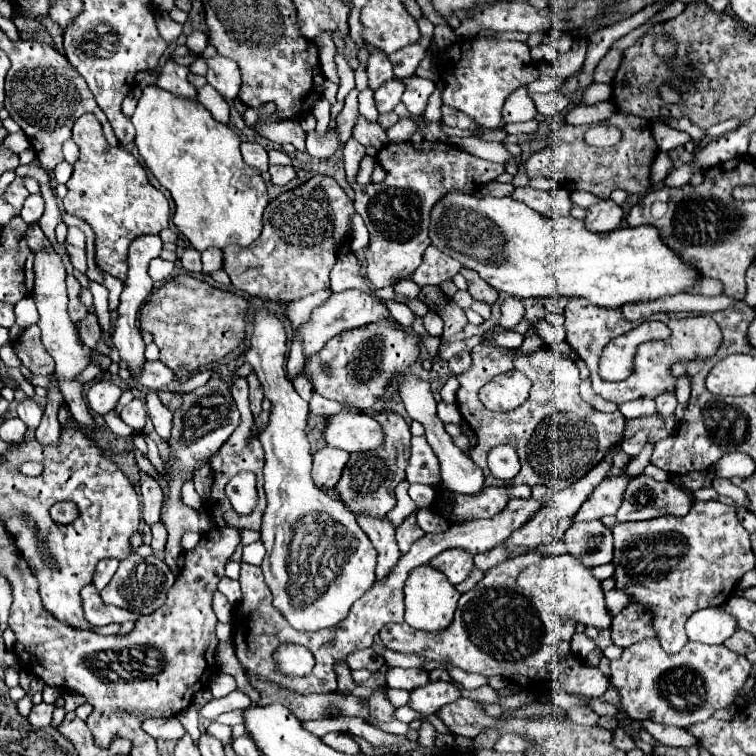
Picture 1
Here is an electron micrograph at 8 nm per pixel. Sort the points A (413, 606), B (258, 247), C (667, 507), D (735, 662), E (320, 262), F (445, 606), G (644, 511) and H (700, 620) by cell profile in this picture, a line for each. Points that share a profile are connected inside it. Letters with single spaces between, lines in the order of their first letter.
A F
B E
C G
D
H

